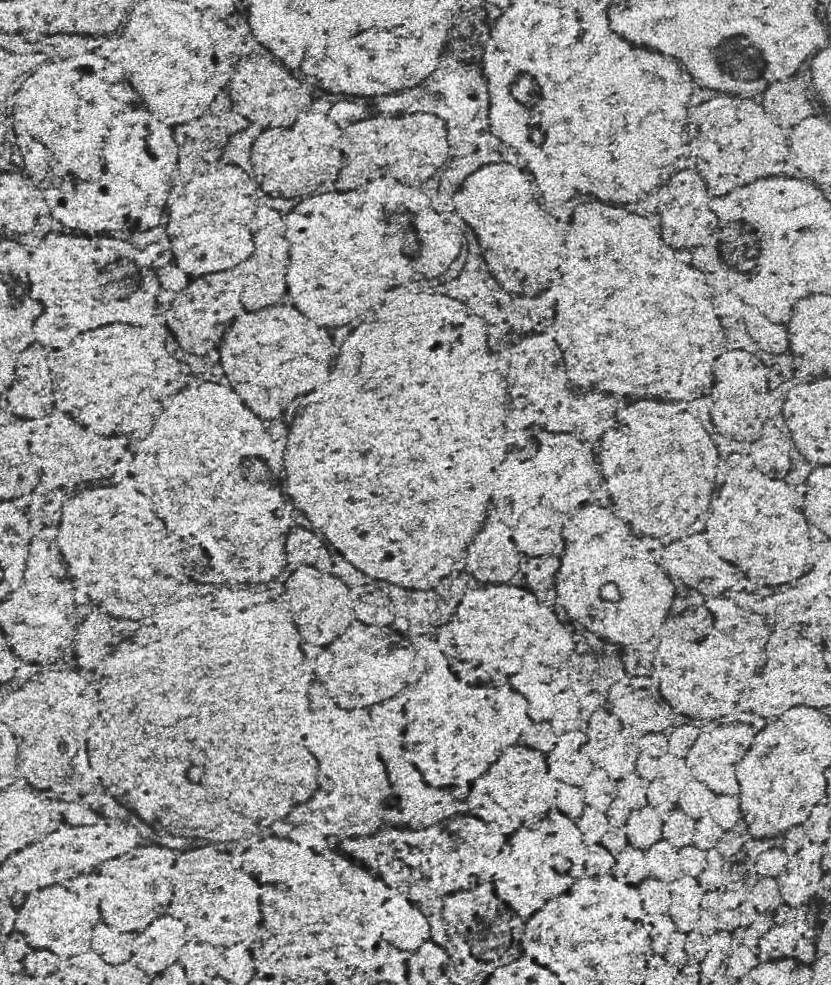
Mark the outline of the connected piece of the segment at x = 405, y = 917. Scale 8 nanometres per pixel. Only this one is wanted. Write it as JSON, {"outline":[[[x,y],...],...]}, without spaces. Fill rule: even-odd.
{"outline":[[[389,897],[379,909],[379,927],[381,937],[397,949],[413,951],[425,939],[429,931],[427,917],[417,911],[405,897]]]}

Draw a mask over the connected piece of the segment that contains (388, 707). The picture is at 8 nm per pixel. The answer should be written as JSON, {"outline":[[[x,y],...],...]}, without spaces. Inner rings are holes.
{"outline":[[[393,697],[389,701],[381,701],[381,705],[371,707],[371,721],[373,729],[377,733],[377,741],[381,747],[381,755],[385,761],[385,767],[391,775],[391,787],[387,793],[387,799],[383,801],[383,819],[389,825],[403,825],[413,829],[425,829],[429,825],[435,825],[443,819],[455,821],[458,817],[458,798],[456,791],[460,785],[449,785],[449,787],[435,787],[429,785],[421,771],[409,761],[407,751],[403,749],[403,729],[405,729],[405,717],[403,717],[403,703]]]}

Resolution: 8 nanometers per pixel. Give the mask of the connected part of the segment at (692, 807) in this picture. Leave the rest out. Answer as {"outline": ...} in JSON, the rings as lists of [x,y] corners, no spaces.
{"outline":[[[691,779],[689,785],[681,791],[675,809],[681,809],[681,813],[685,813],[693,821],[699,821],[703,815],[707,815],[707,805],[711,797],[713,791],[705,783]]]}

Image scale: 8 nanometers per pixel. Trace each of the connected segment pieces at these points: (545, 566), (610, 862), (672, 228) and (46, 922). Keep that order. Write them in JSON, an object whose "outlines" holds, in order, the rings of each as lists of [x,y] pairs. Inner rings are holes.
{"outlines":[[[[541,555],[541,557],[527,557],[521,561],[521,571],[525,573],[527,587],[541,601],[541,605],[555,605],[557,591],[555,591],[555,577],[553,573],[559,569],[559,559],[555,555]]],[[[589,845],[587,859],[585,859],[585,873],[595,875],[609,875],[613,871],[615,857],[603,845]]],[[[685,169],[685,171],[675,173],[661,189],[659,235],[661,235],[663,243],[671,249],[705,245],[711,229],[717,225],[717,215],[713,213],[709,201],[711,201],[711,195],[709,195],[699,171]]],[[[79,875],[63,887],[49,887],[31,893],[25,899],[25,903],[17,909],[17,915],[19,919],[15,929],[25,933],[33,949],[47,947],[57,957],[69,957],[69,955],[81,955],[91,947],[93,927],[99,921],[99,907],[89,897],[85,875]]]]}

